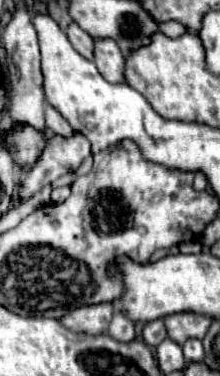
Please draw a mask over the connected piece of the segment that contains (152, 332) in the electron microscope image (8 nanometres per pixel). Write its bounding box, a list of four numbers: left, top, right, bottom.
[143,320,167,346]

